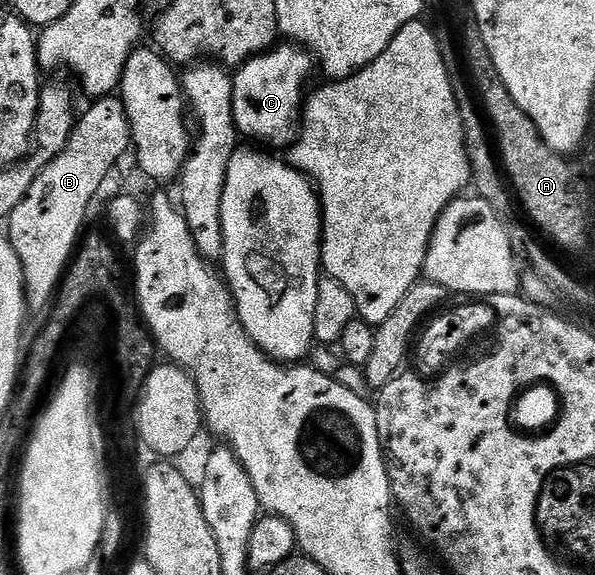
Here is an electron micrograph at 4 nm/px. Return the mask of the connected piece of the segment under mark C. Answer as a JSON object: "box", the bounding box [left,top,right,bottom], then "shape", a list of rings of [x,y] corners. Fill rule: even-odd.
{"box":[231,43,313,150],"shape":[[[279,43],[274,49],[267,50],[260,57],[251,58],[234,70],[231,83],[233,115],[235,128],[244,138],[252,137],[260,141],[255,143],[272,150],[286,150],[295,144],[301,128],[301,110],[308,92],[311,65],[313,69],[313,58],[306,49],[291,43]]]}

